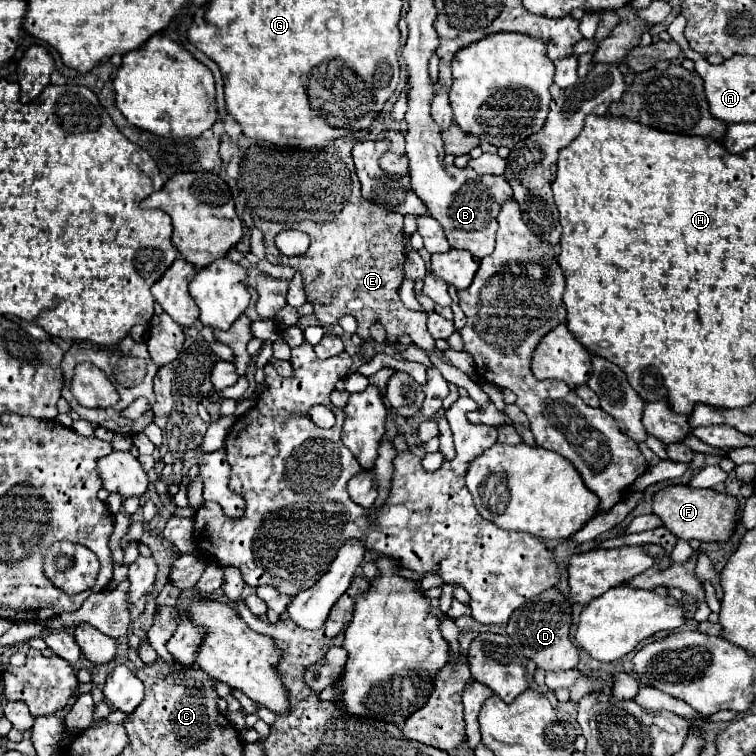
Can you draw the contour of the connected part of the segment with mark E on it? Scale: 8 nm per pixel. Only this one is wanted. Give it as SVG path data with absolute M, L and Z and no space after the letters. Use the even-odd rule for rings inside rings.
M354 131L334 139L330 143L314 145L312 149L278 147L278 145L272 145L266 141L248 139L244 135L240 137L240 143L246 149L244 149L244 155L240 161L238 185L246 197L246 211L250 211L254 225L264 233L266 259L274 265L290 265L292 269L302 273L306 301L314 305L314 315L322 325L334 325L342 315L352 315L358 321L358 335L368 343L374 343L368 335L368 327L376 321L382 323L384 329L388 331L390 343L396 343L402 333L408 333L412 337L414 345L418 345L420 349L424 349L428 353L430 361L434 363L434 367L440 369L442 377L448 383L454 383L456 387L466 389L466 393L470 397L474 397L474 401L478 405L488 405L488 401L490 401L488 395L466 373L462 373L460 369L454 369L452 365L442 363L440 351L434 345L434 337L428 333L426 315L420 315L420 313L406 309L404 303L400 301L398 289L404 279L404 263L406 263L404 233L402 233L404 217L394 211L382 209L378 205L370 205L370 203L366 203L366 199L362 199L358 177L354 173L352 153L350 153L356 141L358 139L356 139ZM268 229L300 229L310 237L310 247L300 257L286 257L278 251L278 247L274 243L274 235L270 237Z

